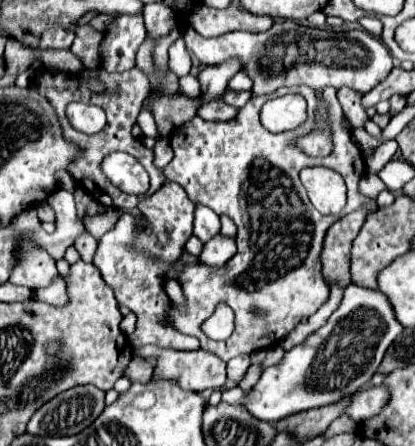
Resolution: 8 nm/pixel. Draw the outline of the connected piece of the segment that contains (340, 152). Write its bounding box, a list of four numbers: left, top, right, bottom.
[163,86,367,362]

